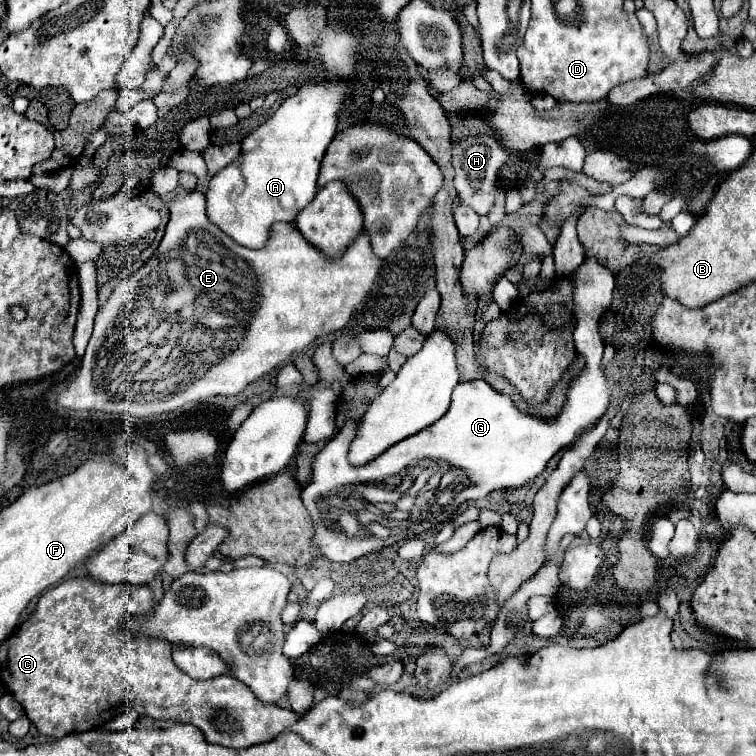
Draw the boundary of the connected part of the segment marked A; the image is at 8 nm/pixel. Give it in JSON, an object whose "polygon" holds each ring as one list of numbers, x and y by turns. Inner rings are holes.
{"polygon":[[332,27,332,33,324,37,318,45,318,53,322,59,322,67,328,71,328,79,322,83,306,83,296,97,288,97,282,101,282,105,254,131,250,131,242,141,242,161,240,163,230,163,222,171,218,171,208,185,206,191,206,215,208,221,216,227,220,227,228,237,232,237,236,243,251,248,262,248,268,237,269,229,276,221,294,221,296,219,296,209,304,209,316,195,318,185,318,173,320,173,320,163,322,157,336,133,336,123,338,123,338,111,340,105,346,101,348,87,346,81,348,77,354,75,356,63,352,57,358,41,354,33,348,33,342,27]]}

